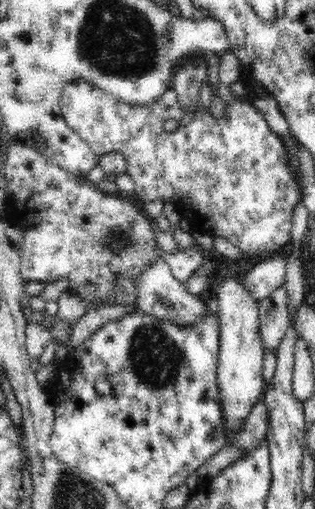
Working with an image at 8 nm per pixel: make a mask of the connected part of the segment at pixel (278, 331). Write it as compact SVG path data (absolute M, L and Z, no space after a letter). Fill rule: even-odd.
M281 284L259 302L260 335L265 353L273 351L277 355L277 349L287 335L290 327L288 299L287 288Z

